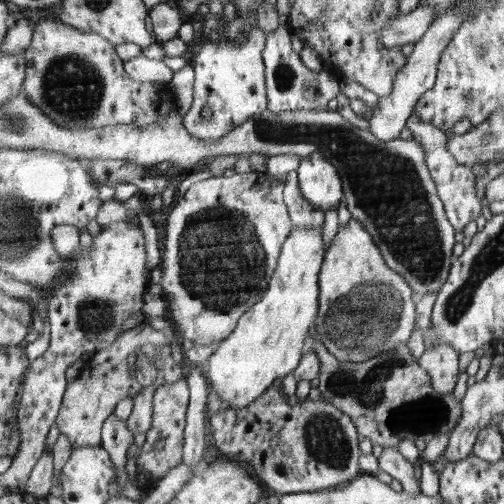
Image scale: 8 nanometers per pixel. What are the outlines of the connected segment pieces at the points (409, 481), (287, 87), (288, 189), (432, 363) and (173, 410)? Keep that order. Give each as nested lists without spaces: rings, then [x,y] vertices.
[[[385,447],[377,460],[379,471],[386,472],[391,478],[398,480],[403,492],[412,495],[419,493],[417,481],[413,477],[415,466],[407,462],[396,447]]]
[[[287,23],[267,32],[268,45],[264,50],[264,61],[268,83],[268,110],[276,113],[311,108],[329,110],[329,103],[337,98],[337,94],[342,93],[341,80],[332,73],[326,71],[317,73],[317,70],[307,68],[299,53],[293,50],[292,33]]]
[[[293,170],[287,175],[284,184],[284,199],[296,228],[322,227],[325,222],[325,211],[318,209],[309,199],[304,197],[300,187],[298,170]]]
[[[437,344],[424,350],[417,360],[431,379],[433,390],[437,393],[452,392],[457,382],[457,358],[449,344]]]
[[[187,377],[174,383],[159,385],[154,394],[154,420],[152,429],[146,432],[146,440],[137,456],[137,469],[150,472],[161,480],[174,468],[184,464],[185,429],[190,405],[190,386]]]

